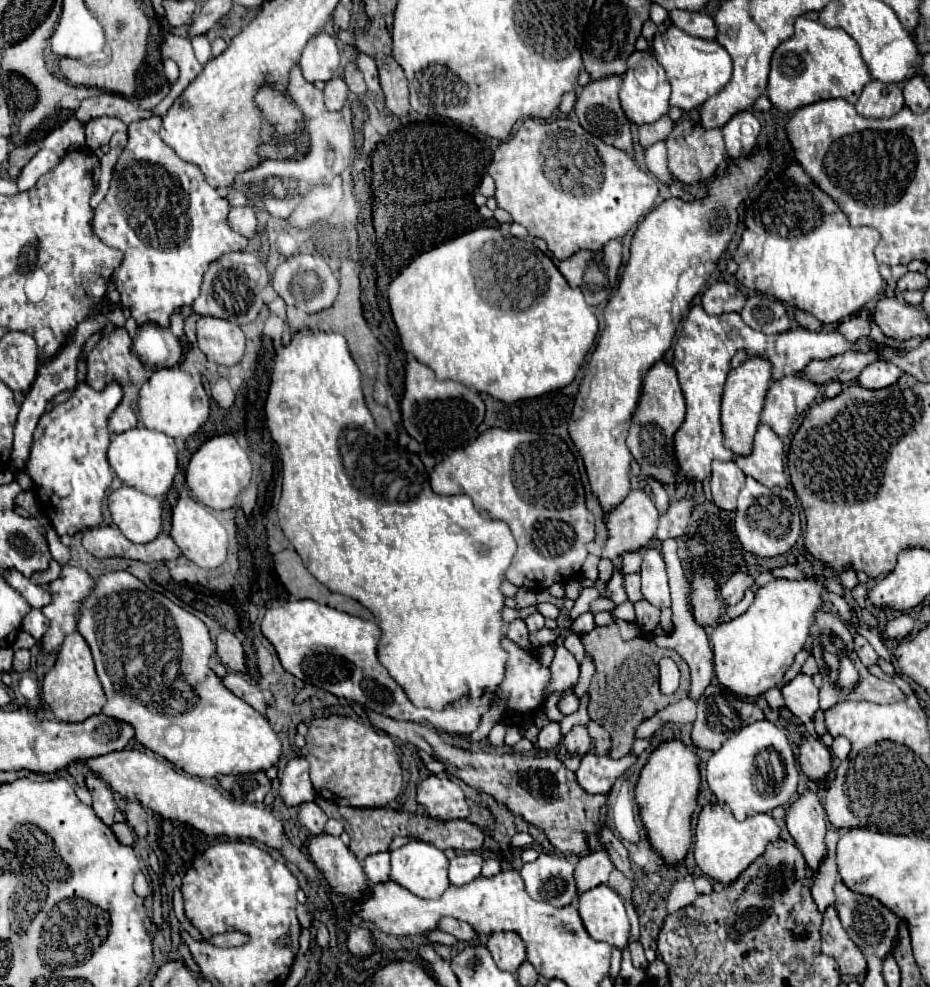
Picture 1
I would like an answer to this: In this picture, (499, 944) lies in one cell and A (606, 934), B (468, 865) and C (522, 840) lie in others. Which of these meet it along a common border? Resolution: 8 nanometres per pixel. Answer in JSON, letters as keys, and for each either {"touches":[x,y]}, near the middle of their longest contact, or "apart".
{"A":"apart","B":"apart","C":"apart"}

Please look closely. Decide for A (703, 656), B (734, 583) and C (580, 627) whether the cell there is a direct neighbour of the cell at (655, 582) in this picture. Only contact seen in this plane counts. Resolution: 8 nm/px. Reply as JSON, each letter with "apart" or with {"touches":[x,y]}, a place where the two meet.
{"A":{"touches":[667,577]},"B":"apart","C":"apart"}

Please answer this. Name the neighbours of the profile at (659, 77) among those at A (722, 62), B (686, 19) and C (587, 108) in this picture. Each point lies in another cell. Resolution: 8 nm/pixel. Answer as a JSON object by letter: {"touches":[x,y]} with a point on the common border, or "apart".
{"A":{"touches":[665,76]},"B":"apart","C":{"touches":[621,104]}}

